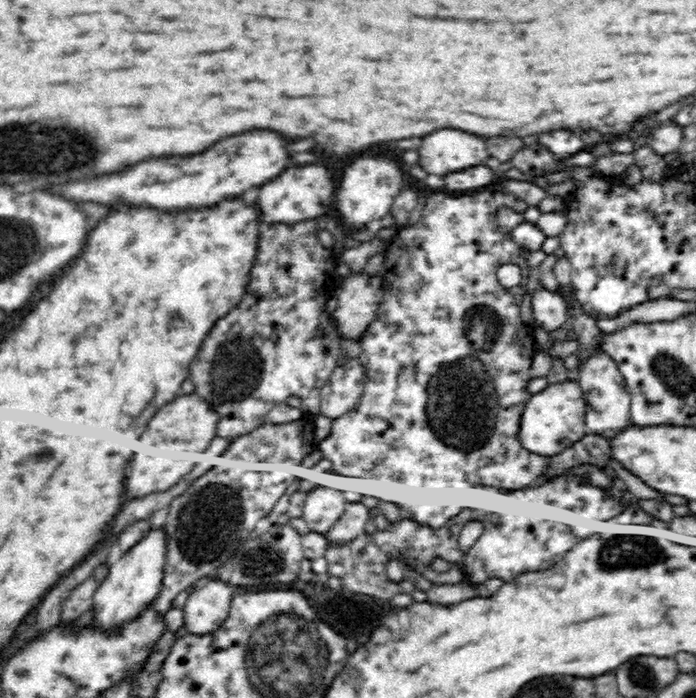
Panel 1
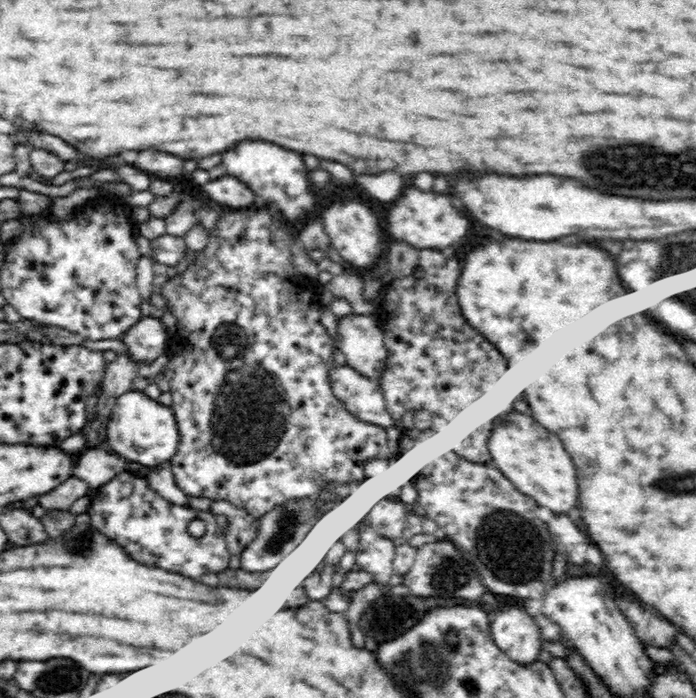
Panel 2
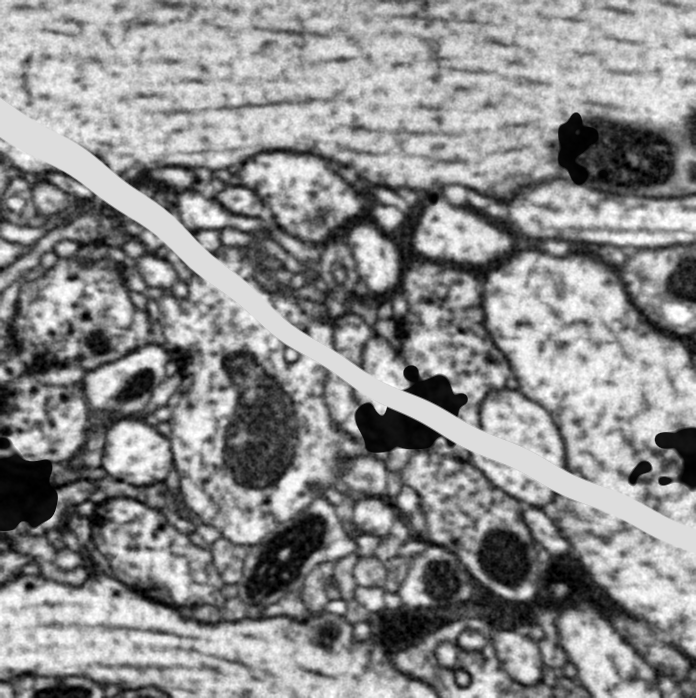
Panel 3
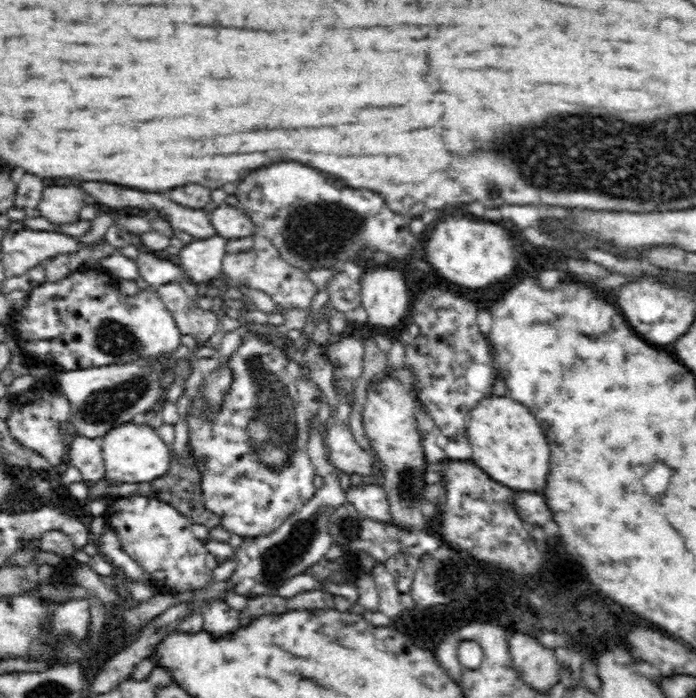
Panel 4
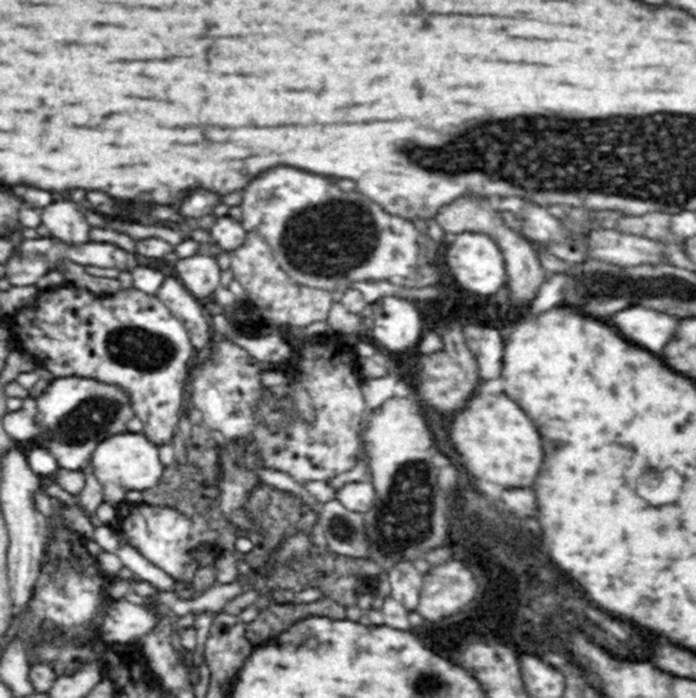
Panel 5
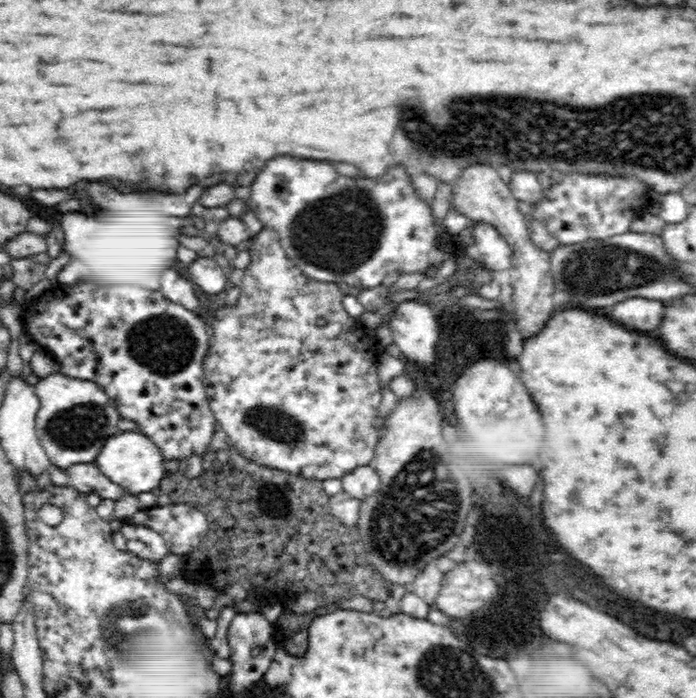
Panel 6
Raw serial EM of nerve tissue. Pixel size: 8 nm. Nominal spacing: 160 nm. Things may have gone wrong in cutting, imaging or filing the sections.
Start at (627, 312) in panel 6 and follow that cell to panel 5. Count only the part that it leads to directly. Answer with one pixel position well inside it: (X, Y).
(652, 330)

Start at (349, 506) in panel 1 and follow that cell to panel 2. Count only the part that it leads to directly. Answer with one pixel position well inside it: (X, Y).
(376, 554)

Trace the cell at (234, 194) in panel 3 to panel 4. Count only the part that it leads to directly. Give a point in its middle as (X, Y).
(230, 223)

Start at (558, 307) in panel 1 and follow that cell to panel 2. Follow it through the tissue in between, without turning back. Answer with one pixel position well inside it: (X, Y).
(145, 343)

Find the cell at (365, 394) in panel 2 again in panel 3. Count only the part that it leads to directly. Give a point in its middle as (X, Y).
(351, 333)

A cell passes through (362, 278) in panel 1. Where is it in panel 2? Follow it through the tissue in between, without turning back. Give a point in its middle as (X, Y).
(360, 338)

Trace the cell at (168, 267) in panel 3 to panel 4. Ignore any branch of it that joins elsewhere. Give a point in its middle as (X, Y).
(155, 271)

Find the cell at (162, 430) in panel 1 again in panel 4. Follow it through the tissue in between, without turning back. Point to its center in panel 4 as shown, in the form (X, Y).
(507, 440)

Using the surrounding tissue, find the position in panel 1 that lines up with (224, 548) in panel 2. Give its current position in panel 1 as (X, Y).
(474, 563)

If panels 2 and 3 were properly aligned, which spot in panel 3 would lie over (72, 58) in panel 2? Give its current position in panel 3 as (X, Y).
(87, 52)

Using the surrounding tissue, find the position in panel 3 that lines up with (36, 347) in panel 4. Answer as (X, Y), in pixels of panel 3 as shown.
(29, 358)

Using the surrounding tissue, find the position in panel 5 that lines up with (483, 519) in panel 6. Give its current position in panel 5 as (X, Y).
(470, 538)

